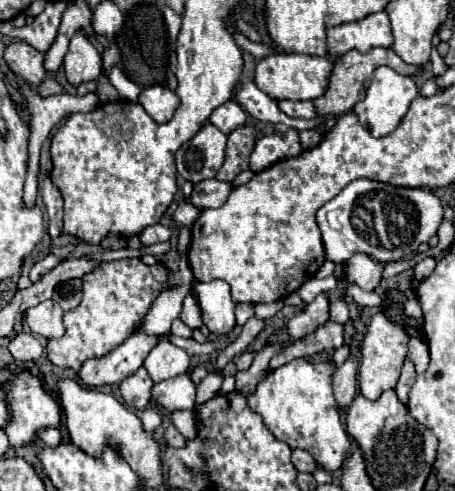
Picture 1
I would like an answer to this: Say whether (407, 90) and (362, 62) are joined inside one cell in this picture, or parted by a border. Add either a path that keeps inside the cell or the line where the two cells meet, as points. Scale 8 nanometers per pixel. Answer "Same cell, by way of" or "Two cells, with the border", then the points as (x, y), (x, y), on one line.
Two cells, with the border (353, 110), (353, 107), (364, 99), (368, 82), (371, 82), (372, 74), (377, 67), (391, 67), (397, 73), (411, 76)

